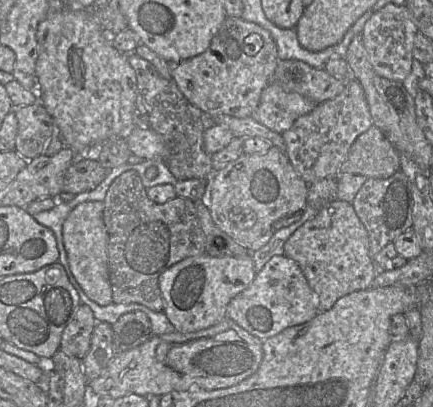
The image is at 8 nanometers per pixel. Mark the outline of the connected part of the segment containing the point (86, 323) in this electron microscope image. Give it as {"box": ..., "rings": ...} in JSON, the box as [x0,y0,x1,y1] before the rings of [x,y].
{"box":[59,303,96,360],"rings":[[[81,303],[62,333],[59,350],[82,360],[89,351],[96,323],[90,307]]]}

